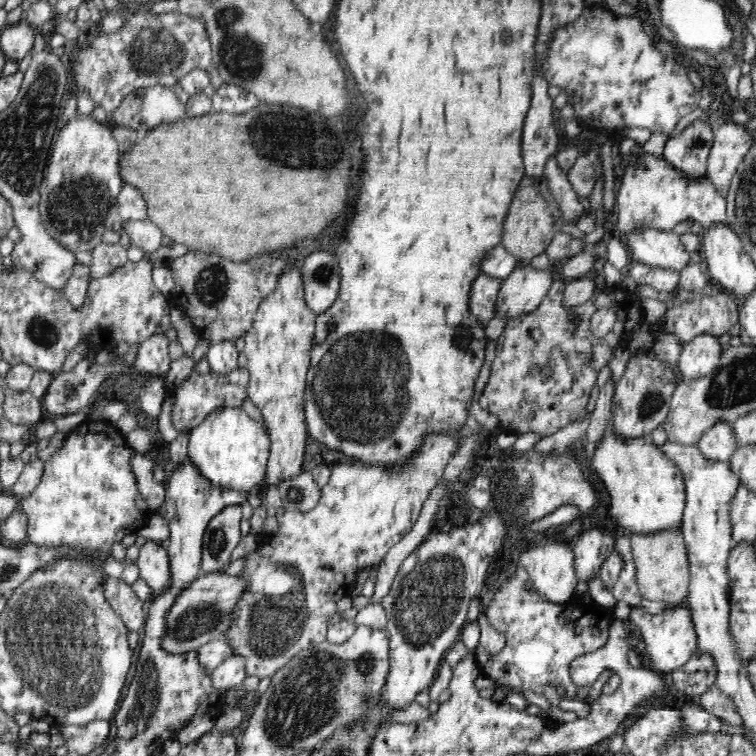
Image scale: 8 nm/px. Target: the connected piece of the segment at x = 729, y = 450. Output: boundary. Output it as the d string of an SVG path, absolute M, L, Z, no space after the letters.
M716 422L702 434L696 445L704 458L716 462L729 462L730 457L738 448L735 432L729 423Z

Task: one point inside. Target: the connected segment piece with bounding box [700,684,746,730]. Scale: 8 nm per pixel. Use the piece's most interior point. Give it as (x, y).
(714, 700)

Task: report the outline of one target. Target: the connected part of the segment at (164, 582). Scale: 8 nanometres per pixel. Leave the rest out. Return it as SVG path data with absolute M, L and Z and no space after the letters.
M147 540L139 550L140 556L135 563L139 569L139 578L147 582L152 594L158 594L169 586L171 574L168 554L160 542L152 540Z

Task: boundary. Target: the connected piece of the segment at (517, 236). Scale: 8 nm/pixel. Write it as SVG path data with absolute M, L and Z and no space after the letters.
M524 176L511 200L507 217L503 222L501 245L511 252L522 264L529 264L534 258L545 252L554 235L562 230L561 210L547 188L545 176Z

